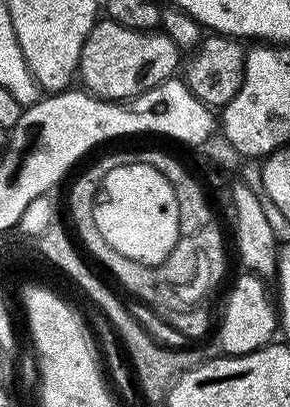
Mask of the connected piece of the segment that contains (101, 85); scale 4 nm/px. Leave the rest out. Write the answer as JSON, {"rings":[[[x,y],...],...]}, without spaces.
{"rings":[[[108,18],[95,22],[84,41],[76,72],[81,86],[97,99],[129,101],[175,74],[180,52],[165,31],[133,31]]]}

